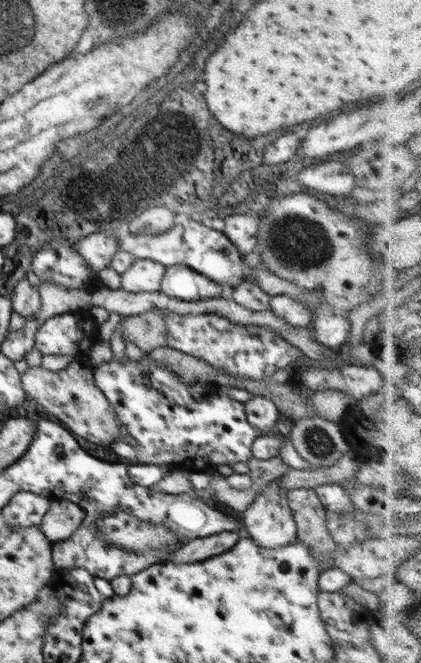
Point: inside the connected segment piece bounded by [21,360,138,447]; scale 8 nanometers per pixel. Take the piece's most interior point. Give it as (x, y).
(70, 396)

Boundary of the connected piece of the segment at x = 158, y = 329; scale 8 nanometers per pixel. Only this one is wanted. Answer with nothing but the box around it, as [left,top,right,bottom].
[119,312,168,353]

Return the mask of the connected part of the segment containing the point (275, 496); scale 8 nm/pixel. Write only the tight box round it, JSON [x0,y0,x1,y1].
[243,478,297,549]

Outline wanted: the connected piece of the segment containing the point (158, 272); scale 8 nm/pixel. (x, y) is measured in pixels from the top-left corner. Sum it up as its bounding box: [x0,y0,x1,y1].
[120,259,166,292]

